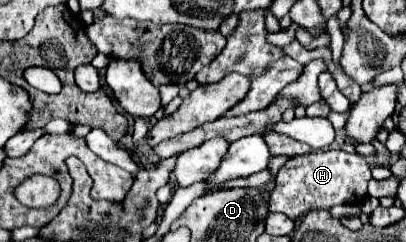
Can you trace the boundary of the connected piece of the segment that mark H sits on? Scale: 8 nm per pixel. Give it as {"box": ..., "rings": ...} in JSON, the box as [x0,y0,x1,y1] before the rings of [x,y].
{"box":[268,150,370,221],"rings":[[[329,150],[292,157],[278,171],[276,187],[268,199],[268,207],[270,213],[284,213],[298,221],[310,209],[330,209],[342,203],[362,203],[370,179],[370,165],[358,154]]]}

